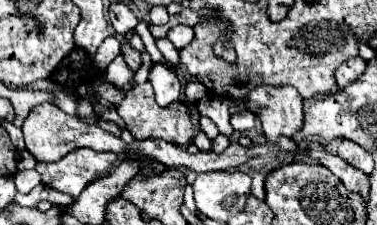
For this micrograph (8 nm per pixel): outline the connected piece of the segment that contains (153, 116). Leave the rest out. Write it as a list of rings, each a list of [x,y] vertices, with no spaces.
[[[150,81],[136,85],[120,103],[114,105],[114,109],[124,119],[128,131],[138,141],[154,137],[154,139],[164,139],[164,141],[176,143],[176,145],[188,145],[192,141],[192,137],[196,135],[196,127],[194,127],[190,109],[180,101],[172,103],[170,107],[158,107],[158,103],[154,101],[154,89],[152,89]]]

